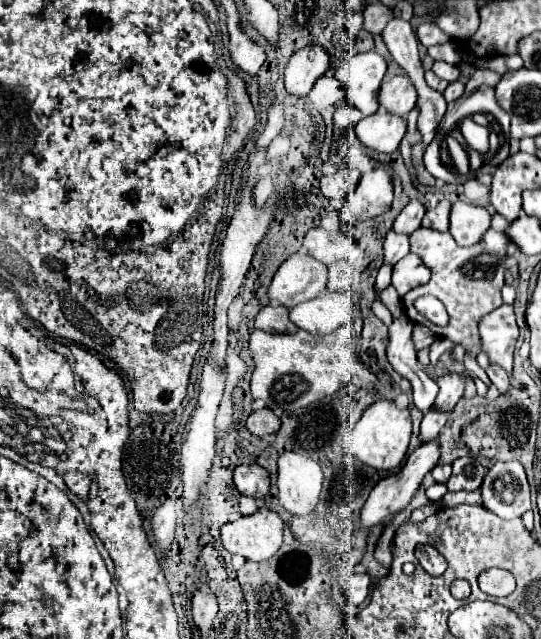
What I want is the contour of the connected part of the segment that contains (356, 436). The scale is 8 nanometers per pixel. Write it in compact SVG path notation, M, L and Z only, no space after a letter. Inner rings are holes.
M378 400L366 408L362 418L354 426L350 454L362 464L372 466L376 470L392 470L404 460L410 444L410 436L412 436L410 412L400 410L392 400Z

